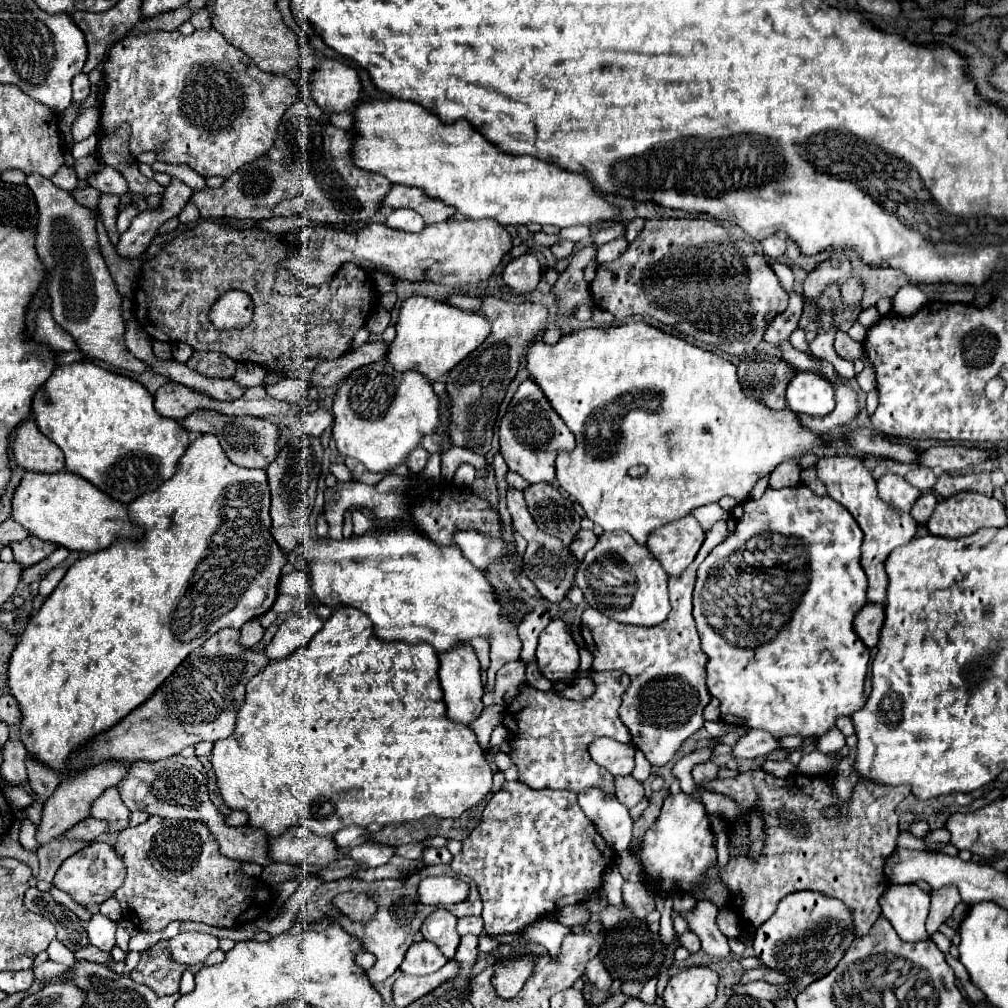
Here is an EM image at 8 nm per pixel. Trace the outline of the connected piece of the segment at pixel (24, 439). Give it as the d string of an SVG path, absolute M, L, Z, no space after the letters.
M23 421L17 427L13 455L17 463L27 471L57 473L65 469L65 457L61 449L37 429L35 421Z

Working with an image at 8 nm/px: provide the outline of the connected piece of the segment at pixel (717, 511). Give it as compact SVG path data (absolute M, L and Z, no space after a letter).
M713 503L713 505L705 505L705 507L695 509L691 515L701 523L701 527L705 531L709 531L715 525L715 521L719 521L719 519L723 519L727 515L727 511L723 511L717 503Z

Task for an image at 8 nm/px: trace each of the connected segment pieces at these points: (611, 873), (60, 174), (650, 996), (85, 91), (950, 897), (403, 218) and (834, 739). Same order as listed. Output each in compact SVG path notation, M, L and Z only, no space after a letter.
M613 863L605 875L603 875L603 891L607 895L607 903L613 907L621 907L623 899L621 899L621 885L623 885L623 877L617 869L617 865Z
M62 165L59 168L59 171L53 175L51 181L53 181L57 187L61 187L61 189L69 189L69 191L73 191L77 188L79 179L74 168Z
M659 975L653 977L653 981L647 981L647 983L645 983L645 987L643 987L641 995L639 995L639 999L641 999L643 1003L655 1003L655 997L657 997L657 993L655 993L657 981L659 981Z
M79 73L77 77L73 77L73 101L87 97L89 97L89 79L85 73Z
M953 885L931 893L931 909L929 909L929 917L927 917L929 935L933 931L937 931L939 925L951 917L951 909L957 903L961 903L961 897L959 897L957 887L953 887Z
M393 209L391 215L387 217L385 225L399 229L399 231L413 231L413 233L417 233L425 227L421 215L415 213L413 209Z
M835 727L835 729L831 729L831 733L825 733L823 737L817 739L815 751L819 751L819 753L829 753L829 751L841 751L843 747L845 747L845 737L843 737L843 733Z

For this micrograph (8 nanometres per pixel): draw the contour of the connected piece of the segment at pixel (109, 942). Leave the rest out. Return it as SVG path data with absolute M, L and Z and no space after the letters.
M95 913L89 919L87 933L89 933L91 945L99 947L105 953L109 953L113 949L113 945L115 945L115 923L109 921L107 917L103 917L101 913Z

